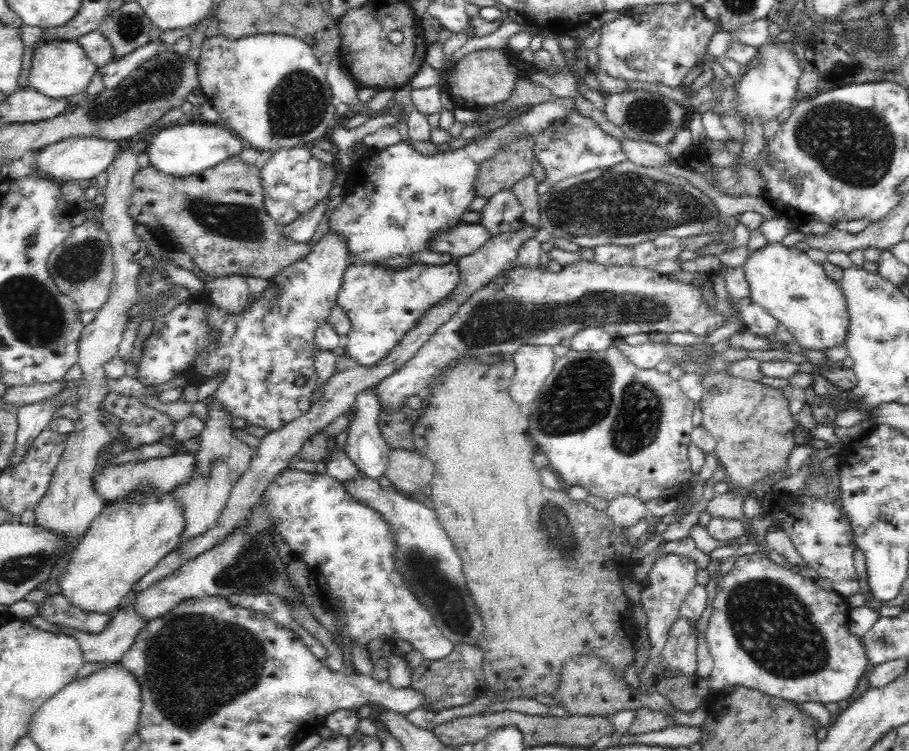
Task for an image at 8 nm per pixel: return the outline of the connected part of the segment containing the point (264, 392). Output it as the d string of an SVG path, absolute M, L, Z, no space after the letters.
M328 232L312 247L310 254L306 254L306 258L300 258L297 263L289 264L272 275L267 288L260 296L250 295L239 313L220 309L207 294L191 295L191 302L207 304L205 322L209 326L209 334L215 335L211 336L213 338L211 343L195 352L194 361L190 361L180 375L187 378L188 386L201 384L217 376L218 386L210 394L209 400L219 404L229 414L231 420L244 420L245 426L257 426L267 430L268 433L288 426L290 422L308 412L311 408L310 397L319 387L318 373L314 365L317 353L314 334L320 326L328 323L328 316L332 312L332 306L337 304L342 278L349 264L344 241L337 234Z

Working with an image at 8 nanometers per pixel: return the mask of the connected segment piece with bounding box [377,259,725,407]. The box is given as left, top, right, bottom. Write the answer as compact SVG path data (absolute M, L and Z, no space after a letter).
M585 259L578 260L574 264L567 264L563 266L559 272L552 272L547 270L542 265L537 267L526 267L520 263L514 263L512 268L500 273L496 278L493 278L488 284L485 284L481 289L478 289L470 298L468 302L460 305L458 310L452 315L452 318L442 324L440 328L432 334L432 338L429 338L428 343L424 344L414 358L410 358L404 366L401 366L396 372L389 374L386 378L383 378L377 387L378 399L382 403L382 407L399 407L406 404L406 398L414 395L419 395L428 388L428 384L431 382L433 374L442 368L445 364L448 364L453 358L460 357L463 354L472 355L475 357L482 357L484 355L493 355L496 353L502 353L505 355L513 355L518 348L522 348L524 345L528 346L556 346L560 344L564 338L571 338L584 330L584 328L601 328L604 332L607 332L613 339L624 338L625 336L634 336L634 334L648 334L649 332L666 332L666 334L674 334L674 332L686 332L686 334L704 334L707 330L713 331L724 323L724 317L719 315L716 310L708 310L707 306L701 301L701 290L695 286L695 284L682 284L681 282L674 282L669 280L666 275L660 274L655 270L646 270L645 268L632 268L631 266L598 266L587 262Z

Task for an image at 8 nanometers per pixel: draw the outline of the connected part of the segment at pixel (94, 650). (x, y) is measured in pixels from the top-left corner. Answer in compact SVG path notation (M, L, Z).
M128 604L114 613L100 634L87 634L60 625L59 628L78 641L87 662L118 664L147 626L148 621L137 614L135 604Z

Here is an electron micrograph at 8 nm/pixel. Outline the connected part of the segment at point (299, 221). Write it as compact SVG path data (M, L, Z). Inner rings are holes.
M324 197L319 200L312 208L309 208L302 216L299 216L294 222L290 222L282 228L282 233L288 235L288 238L296 243L308 243L314 234L316 228L320 226L322 218L326 216L326 210L330 208L331 197Z

